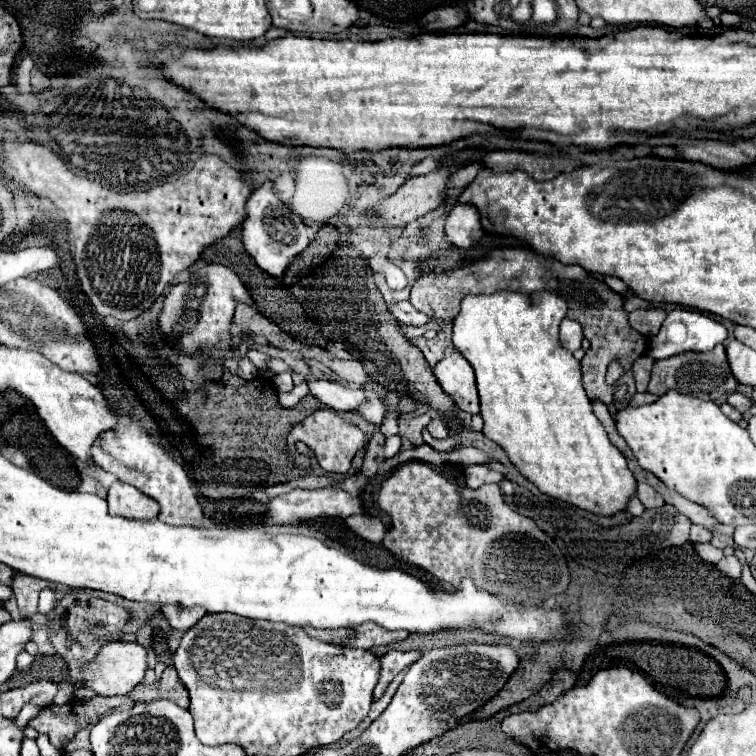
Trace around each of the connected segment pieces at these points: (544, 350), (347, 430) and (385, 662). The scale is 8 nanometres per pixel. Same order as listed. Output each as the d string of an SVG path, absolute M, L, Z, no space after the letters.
M516 292L466 294L462 310L454 318L452 344L476 372L484 436L506 452L516 470L546 496L598 516L614 516L626 510L628 500L636 494L636 478L592 412L592 402L582 386L580 362L558 342L558 326L564 316L566 302L550 292L542 292L542 300Z
M316 412L316 414L310 414L308 418L304 418L300 424L296 424L292 428L292 434L288 436L290 460L293 464L296 463L298 466L302 465L307 467L310 464L309 459L299 454L295 449L295 444L299 441L305 443L312 450L316 460L318 460L318 464L324 470L344 474L344 472L348 472L348 468L350 468L352 458L356 456L356 452L364 446L366 436L364 436L364 432L358 426L342 420L338 414L322 414L322 412Z
M412 650L412 652L388 652L388 654L384 654L380 658L382 670L380 670L380 680L378 680L376 688L374 688L374 700L378 700L384 694L384 690L396 678L398 672L402 672L404 668L414 664L420 656L422 656L422 652L418 652L418 650Z

